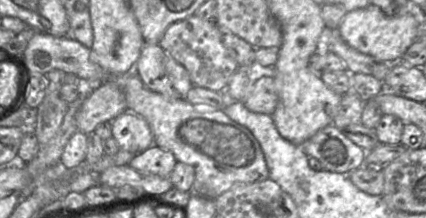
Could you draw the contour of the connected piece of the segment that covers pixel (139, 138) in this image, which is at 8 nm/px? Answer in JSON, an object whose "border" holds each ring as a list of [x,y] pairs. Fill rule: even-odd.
{"border":[[[126,111],[112,120],[111,133],[121,150],[134,154],[145,151],[153,144],[148,123],[131,111]]]}

